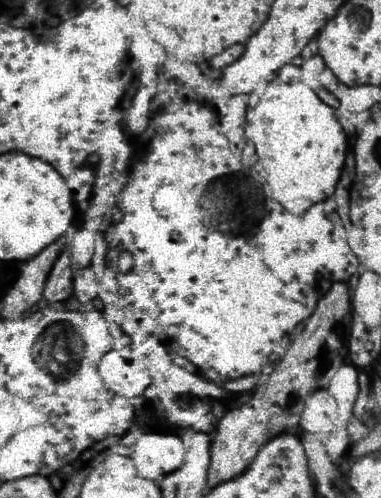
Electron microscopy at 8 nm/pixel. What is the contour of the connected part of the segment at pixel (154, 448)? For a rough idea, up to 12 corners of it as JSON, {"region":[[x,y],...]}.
{"region":[[143,434],[131,446],[141,478],[159,482],[183,464],[175,434]]}

